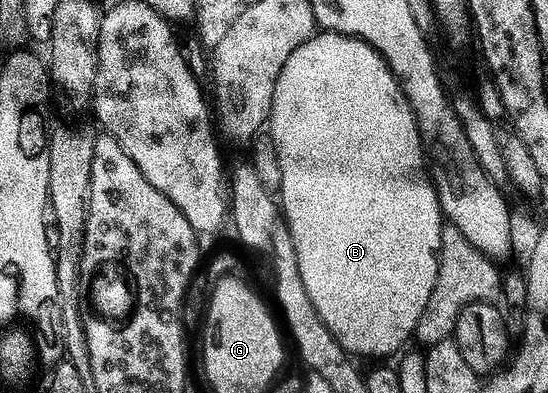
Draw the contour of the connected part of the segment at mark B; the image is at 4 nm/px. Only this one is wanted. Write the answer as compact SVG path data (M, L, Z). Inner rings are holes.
M318 33L288 57L288 65L280 73L280 81L274 94L274 108L268 124L269 134L274 137L274 144L280 157L280 173L282 189L280 206L286 223L296 245L298 268L304 277L304 289L308 289L308 297L312 297L312 305L316 305L316 313L328 325L328 329L336 337L336 341L351 356L363 355L366 359L382 361L385 355L394 355L406 342L415 338L418 323L428 308L429 297L436 289L439 251L444 228L442 206L438 200L438 191L434 188L434 180L428 170L428 156L422 146L422 134L418 128L418 119L414 116L414 108L406 100L402 85L395 79L385 59L362 39L352 39L348 35Z

